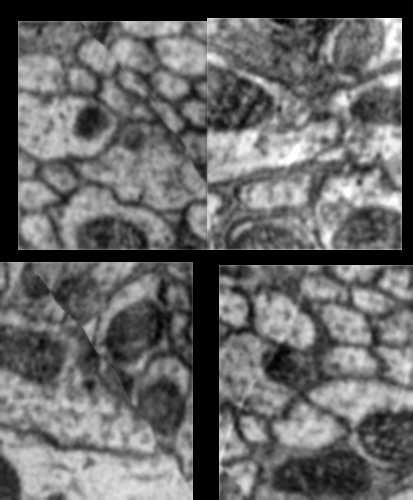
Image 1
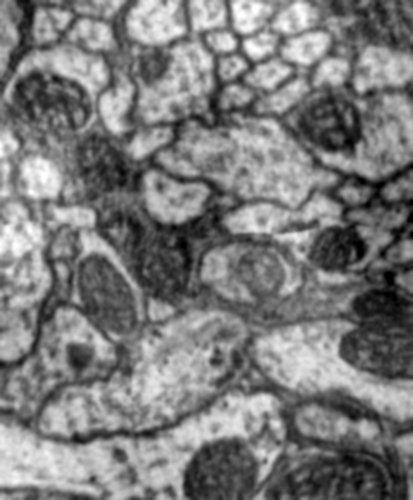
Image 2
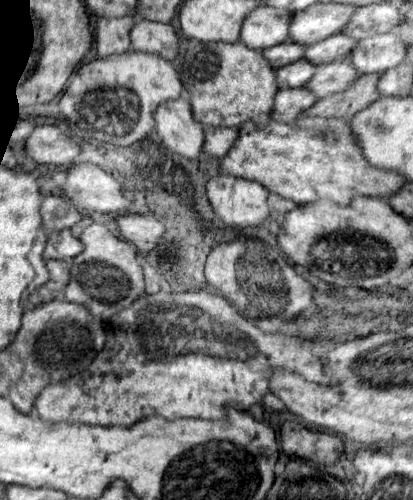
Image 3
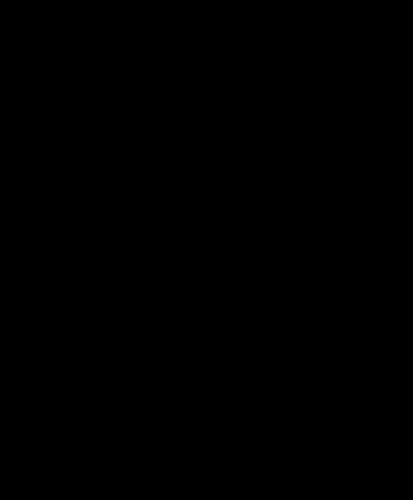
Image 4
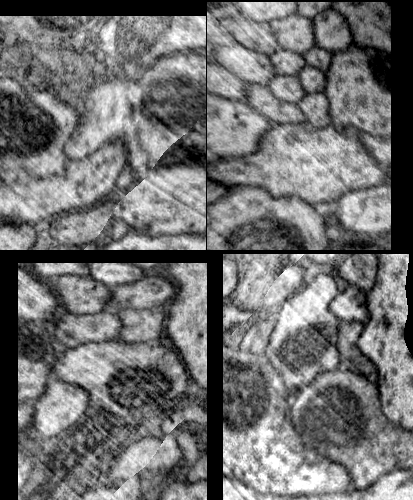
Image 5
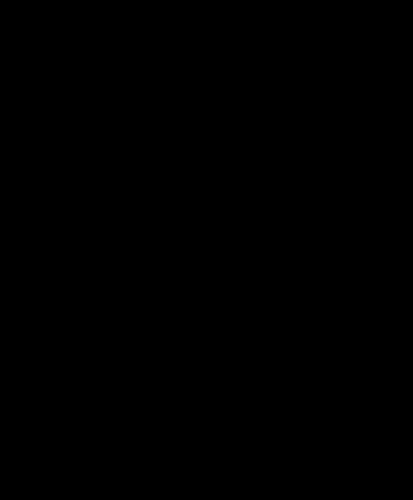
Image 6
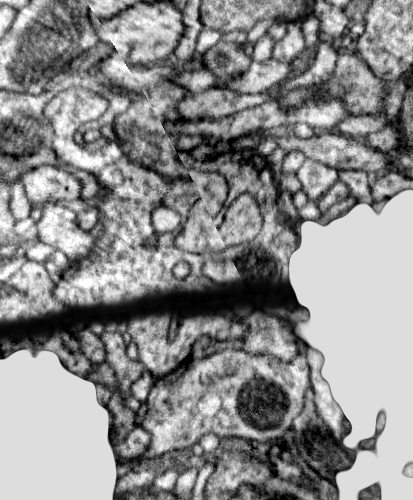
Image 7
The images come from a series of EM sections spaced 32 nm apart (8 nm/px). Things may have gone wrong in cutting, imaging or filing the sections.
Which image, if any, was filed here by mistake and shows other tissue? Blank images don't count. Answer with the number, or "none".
7

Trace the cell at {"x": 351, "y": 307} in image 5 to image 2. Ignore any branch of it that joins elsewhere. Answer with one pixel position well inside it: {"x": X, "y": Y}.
{"x": 63, "y": 246}

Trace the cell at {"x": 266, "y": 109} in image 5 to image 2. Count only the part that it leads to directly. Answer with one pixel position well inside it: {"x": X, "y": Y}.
{"x": 272, "y": 105}

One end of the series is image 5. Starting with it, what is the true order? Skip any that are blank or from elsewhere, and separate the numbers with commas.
5, 3, 1, 2

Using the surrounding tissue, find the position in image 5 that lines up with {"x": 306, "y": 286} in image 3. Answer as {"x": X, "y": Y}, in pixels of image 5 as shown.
{"x": 105, "y": 32}

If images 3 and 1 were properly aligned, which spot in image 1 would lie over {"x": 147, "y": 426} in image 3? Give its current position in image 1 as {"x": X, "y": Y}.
{"x": 41, "y": 440}

